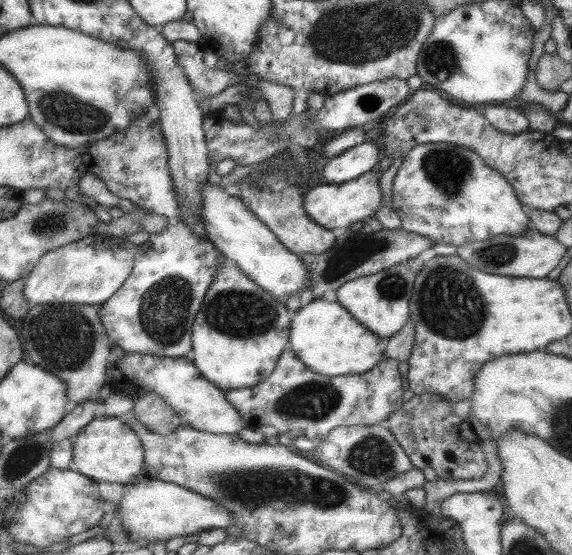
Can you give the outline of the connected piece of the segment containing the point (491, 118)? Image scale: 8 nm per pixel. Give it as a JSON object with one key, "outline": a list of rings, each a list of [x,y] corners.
{"outline":[[[512,104],[486,106],[485,109],[482,113],[486,116],[486,122],[502,133],[520,135],[530,131],[527,117]]]}

